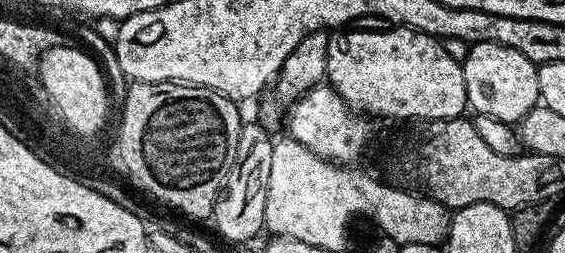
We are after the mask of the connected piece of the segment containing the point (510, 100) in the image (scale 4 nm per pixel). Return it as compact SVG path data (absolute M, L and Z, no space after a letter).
M473 43L463 63L468 107L476 115L489 115L509 125L519 124L526 113L540 103L538 67L518 49L506 49L497 43Z

